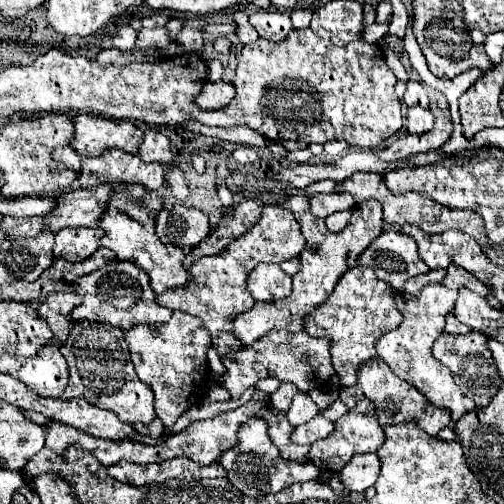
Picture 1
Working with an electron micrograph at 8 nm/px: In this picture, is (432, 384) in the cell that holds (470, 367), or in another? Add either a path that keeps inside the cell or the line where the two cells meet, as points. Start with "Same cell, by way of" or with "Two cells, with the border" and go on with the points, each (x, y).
Two cells, with the border (444, 332), (433, 343), (433, 357), (446, 368), (449, 368), (449, 371), (454, 375), (459, 391), (468, 398), (472, 398), (476, 406)

